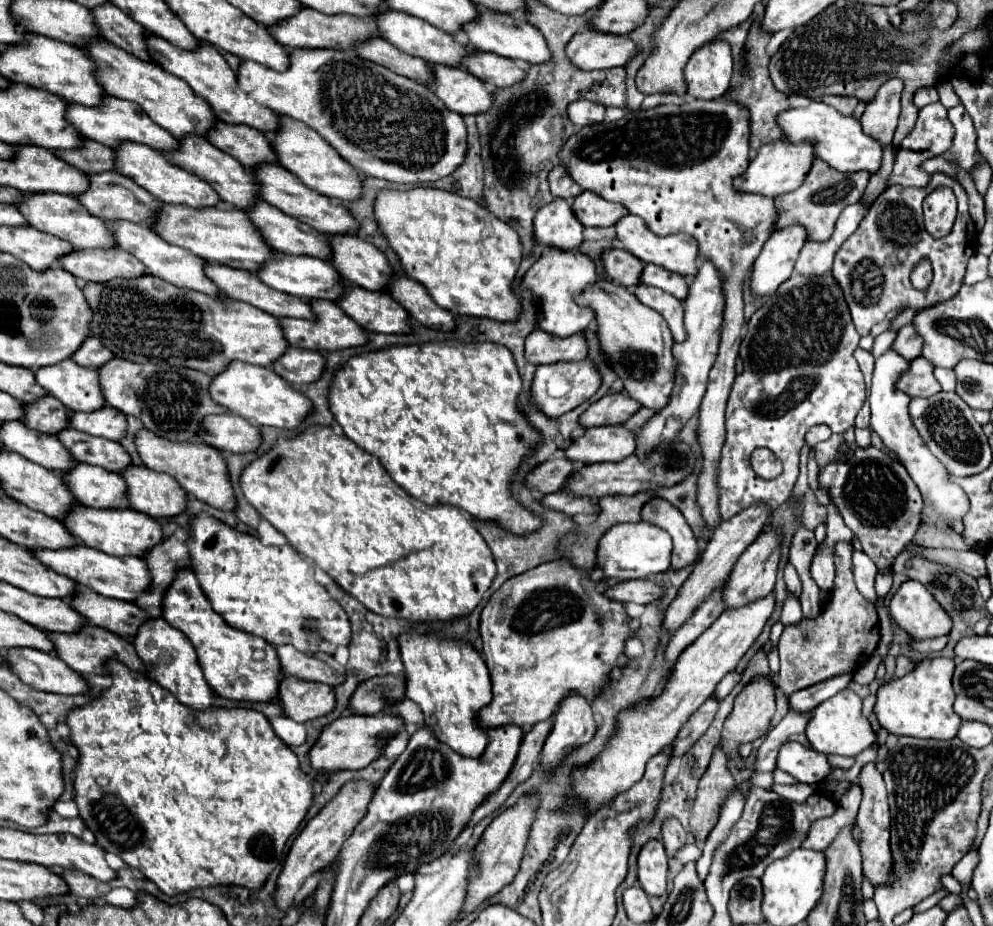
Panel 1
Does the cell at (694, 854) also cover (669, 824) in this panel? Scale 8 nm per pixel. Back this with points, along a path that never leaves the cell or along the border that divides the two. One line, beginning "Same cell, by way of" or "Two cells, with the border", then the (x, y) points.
Two cells, with the border (675, 858), (675, 854), (679, 850), (681, 850), (681, 848), (687, 842), (692, 840)

